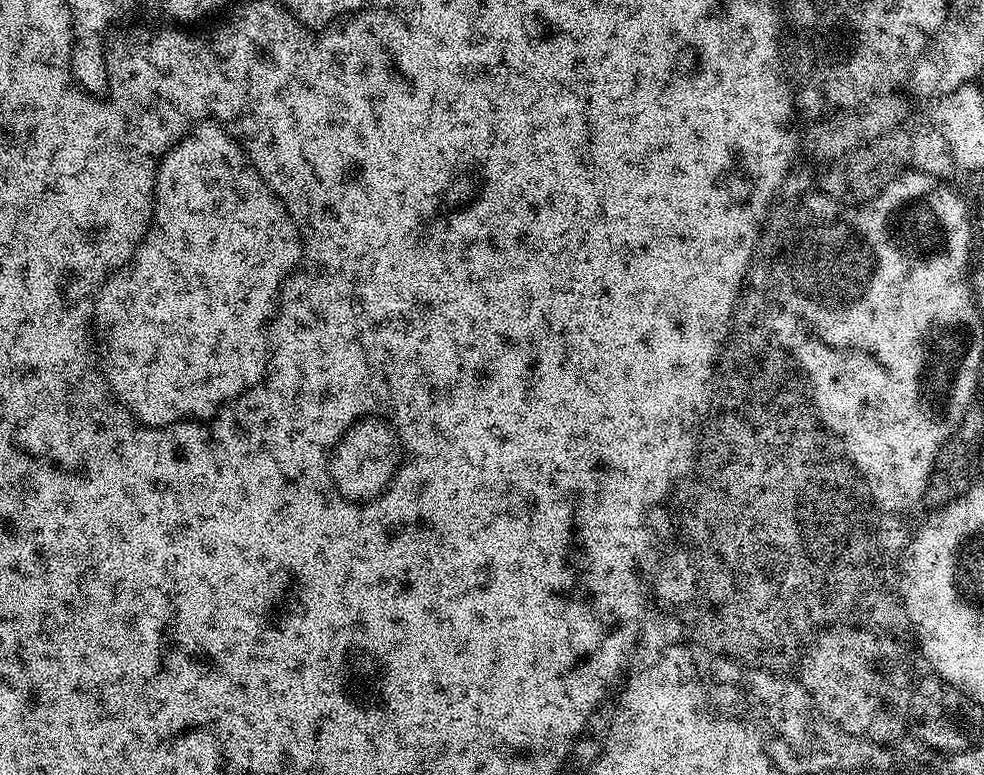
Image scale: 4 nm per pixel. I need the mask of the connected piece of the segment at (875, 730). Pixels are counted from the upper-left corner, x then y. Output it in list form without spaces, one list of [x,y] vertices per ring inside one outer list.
[[[836,630],[824,634],[820,641],[803,653],[798,665],[798,682],[810,694],[814,706],[834,726],[842,726],[846,734],[866,738],[875,744],[895,745],[897,740],[909,731],[908,711],[912,697],[913,677],[910,675],[909,661],[900,653],[895,639],[887,634],[863,630]]]

